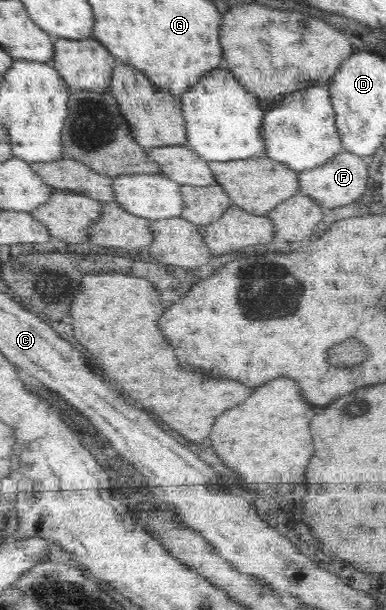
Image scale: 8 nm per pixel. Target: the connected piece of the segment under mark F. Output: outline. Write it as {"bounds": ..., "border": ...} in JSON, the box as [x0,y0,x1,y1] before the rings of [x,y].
{"bounds":[298,150,368,208],"border":[[[344,150],[330,158],[322,166],[300,171],[298,183],[300,183],[302,194],[312,196],[316,202],[320,202],[326,208],[348,206],[348,204],[356,202],[362,194],[366,194],[366,186],[368,186],[368,160]]]}

